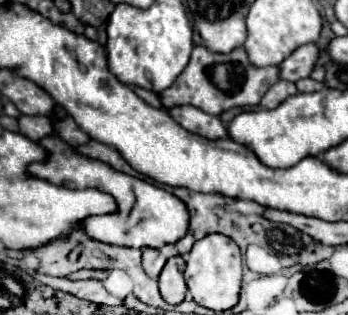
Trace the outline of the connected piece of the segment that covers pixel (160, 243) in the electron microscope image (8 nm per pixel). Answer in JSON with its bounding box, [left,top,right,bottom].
[30,137,190,249]

